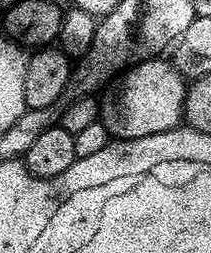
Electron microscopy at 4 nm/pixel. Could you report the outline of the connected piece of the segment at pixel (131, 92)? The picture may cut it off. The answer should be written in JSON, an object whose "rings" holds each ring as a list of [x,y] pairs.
{"rings":[[[152,58],[133,64],[110,89],[111,97],[102,101],[103,125],[116,140],[145,138],[145,134],[161,134],[170,128],[178,128],[185,116],[188,87],[188,81],[170,59]]]}

